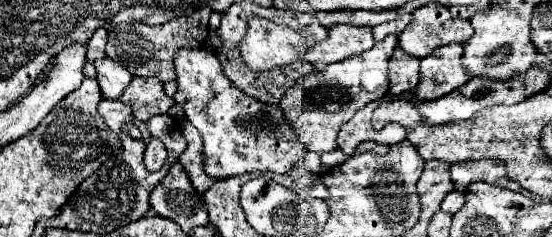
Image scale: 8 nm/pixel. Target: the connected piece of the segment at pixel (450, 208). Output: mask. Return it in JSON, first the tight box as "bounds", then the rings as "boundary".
{"bounds":[442,191,464,214],"boundary":[[[452,191],[446,196],[446,200],[442,204],[442,210],[450,212],[450,214],[456,214],[462,206],[464,206],[464,192]]]}

